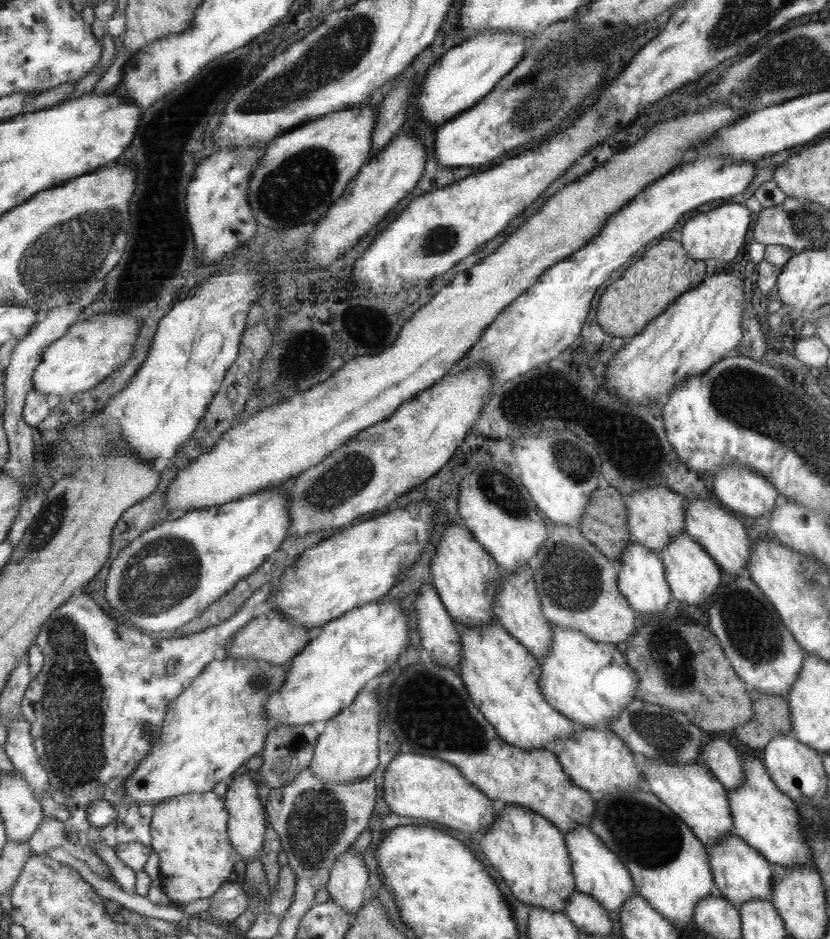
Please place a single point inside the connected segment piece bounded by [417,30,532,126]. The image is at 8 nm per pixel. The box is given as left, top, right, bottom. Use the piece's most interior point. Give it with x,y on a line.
468,73

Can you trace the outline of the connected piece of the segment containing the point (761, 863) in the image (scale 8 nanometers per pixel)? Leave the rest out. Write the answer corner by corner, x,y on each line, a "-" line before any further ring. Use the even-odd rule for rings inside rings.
733,831
719,844
710,846
708,861
715,881
715,892
736,909
750,900
772,899
772,865

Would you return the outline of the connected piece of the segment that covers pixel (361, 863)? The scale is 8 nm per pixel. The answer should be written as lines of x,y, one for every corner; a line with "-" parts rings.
349,847
337,859
327,890
329,898
356,916
368,899
369,868
363,854

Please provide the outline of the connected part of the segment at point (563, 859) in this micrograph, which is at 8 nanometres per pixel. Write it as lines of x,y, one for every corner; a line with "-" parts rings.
497,800
494,803
497,809
495,823
476,836
483,855
519,901
530,907
565,913
568,902
577,891
566,834
532,809

